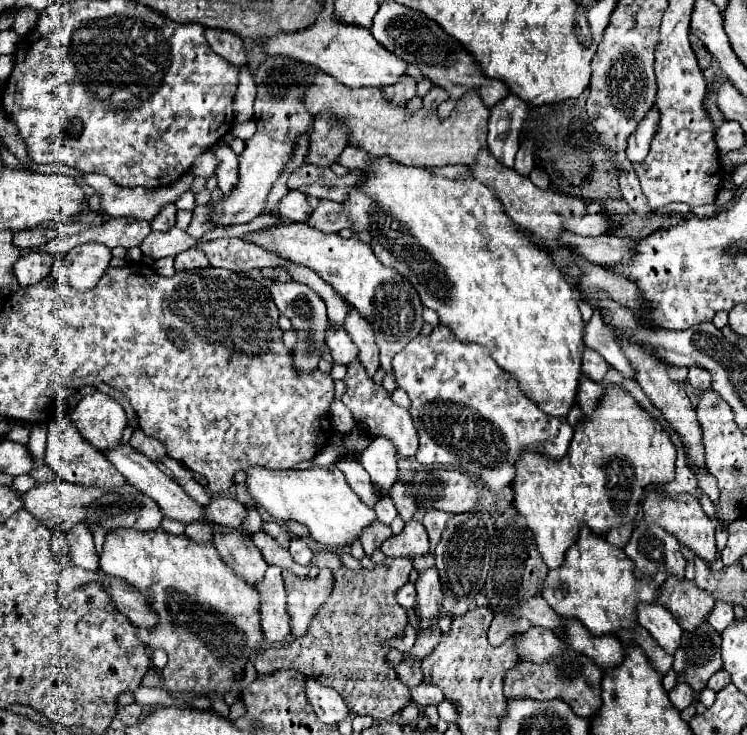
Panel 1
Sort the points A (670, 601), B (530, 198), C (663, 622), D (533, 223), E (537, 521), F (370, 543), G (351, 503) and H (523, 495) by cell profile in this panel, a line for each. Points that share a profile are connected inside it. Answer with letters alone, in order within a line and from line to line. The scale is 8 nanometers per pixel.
A
B D
C
E H
F
G

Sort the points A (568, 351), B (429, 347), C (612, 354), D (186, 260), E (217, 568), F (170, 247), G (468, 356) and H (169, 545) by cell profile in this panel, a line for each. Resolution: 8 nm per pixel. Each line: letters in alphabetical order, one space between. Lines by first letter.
A
B G
C
D
E H
F

